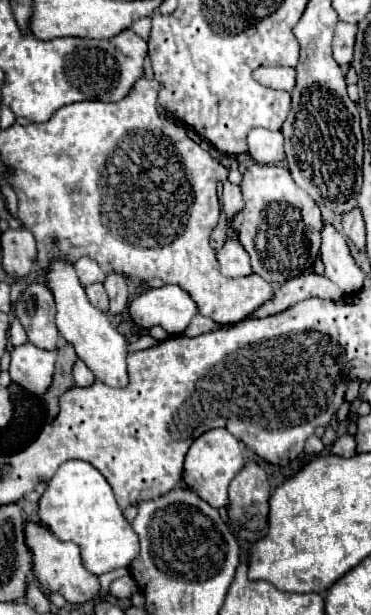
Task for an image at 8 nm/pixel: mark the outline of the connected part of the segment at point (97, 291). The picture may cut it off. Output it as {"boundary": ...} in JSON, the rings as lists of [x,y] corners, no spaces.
{"boundary":[[[103,283],[87,285],[87,287],[85,287],[85,291],[87,291],[89,301],[91,301],[97,309],[101,309],[101,311],[103,311],[103,307],[109,307],[109,299],[107,299],[107,293],[105,293],[105,289],[103,289]]]}

